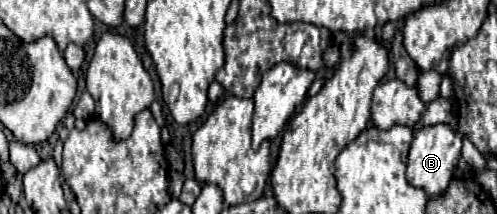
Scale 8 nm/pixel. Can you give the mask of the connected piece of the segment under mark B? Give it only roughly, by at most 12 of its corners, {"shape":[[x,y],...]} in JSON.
{"shape":[[446,124],[420,128],[408,184],[442,196],[462,140]]}

